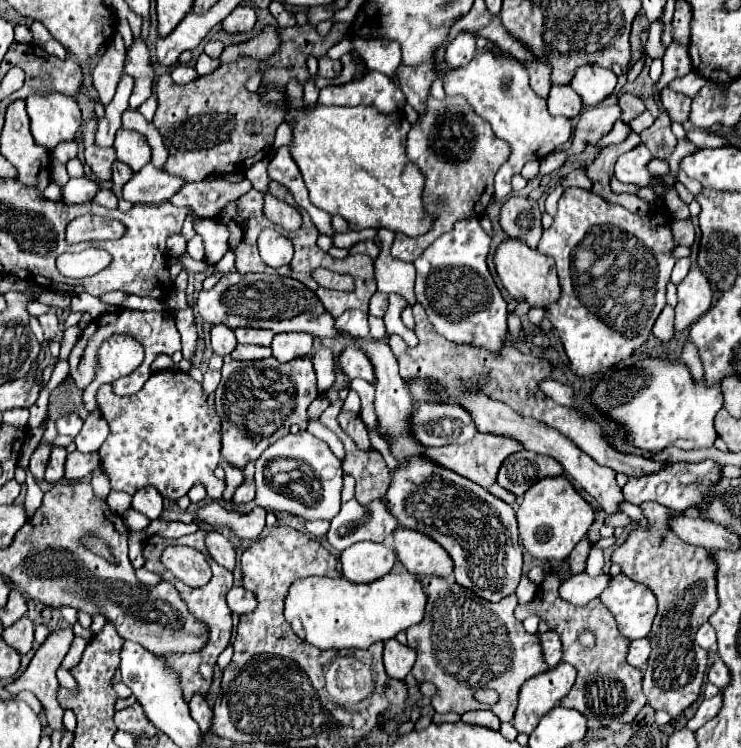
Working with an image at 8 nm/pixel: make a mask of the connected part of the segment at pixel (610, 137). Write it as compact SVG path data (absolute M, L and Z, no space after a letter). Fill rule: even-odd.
M620 119L616 121L612 130L596 143L601 149L611 144L623 142L630 134L630 126L624 124Z

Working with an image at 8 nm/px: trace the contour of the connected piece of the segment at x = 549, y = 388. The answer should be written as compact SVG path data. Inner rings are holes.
M553 379L543 380L539 384L540 389L556 403L572 407L575 404L575 394L571 387Z

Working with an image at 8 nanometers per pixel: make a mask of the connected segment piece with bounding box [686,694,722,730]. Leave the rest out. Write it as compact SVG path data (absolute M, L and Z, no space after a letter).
M716 694L714 698L706 698L700 706L698 706L698 712L694 714L694 718L686 724L686 728L690 730L698 730L700 726L704 726L712 716L716 716L722 708L722 694Z

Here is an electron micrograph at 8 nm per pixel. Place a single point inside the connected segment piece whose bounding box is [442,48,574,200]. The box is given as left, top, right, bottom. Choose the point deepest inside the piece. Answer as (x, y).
(518, 115)

